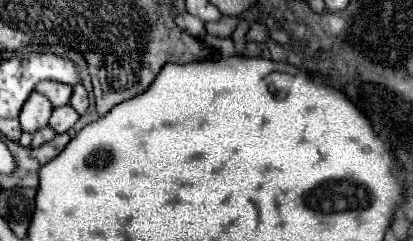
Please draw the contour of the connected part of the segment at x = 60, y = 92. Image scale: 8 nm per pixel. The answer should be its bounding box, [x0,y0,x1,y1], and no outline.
[36,80,72,106]

